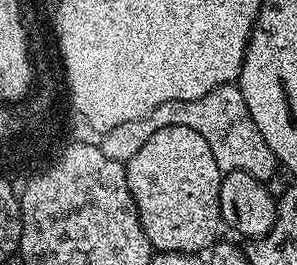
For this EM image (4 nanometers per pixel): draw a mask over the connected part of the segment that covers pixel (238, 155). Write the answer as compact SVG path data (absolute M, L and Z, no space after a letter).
M236 83L219 85L211 89L203 97L195 101L167 101L159 105L159 109L151 109L143 117L135 121L123 121L123 125L115 125L115 129L104 132L100 136L99 146L107 157L111 157L120 163L128 163L139 149L143 149L143 141L159 133L159 129L171 125L184 125L187 129L195 129L195 133L203 136L207 141L211 153L215 156L215 165L219 165L222 173L227 171L242 171L251 173L251 177L262 181L269 181L279 164L271 145L263 141L263 133L259 133L259 125L251 121L251 113L247 109L247 101L243 101L243 93L238 89Z

